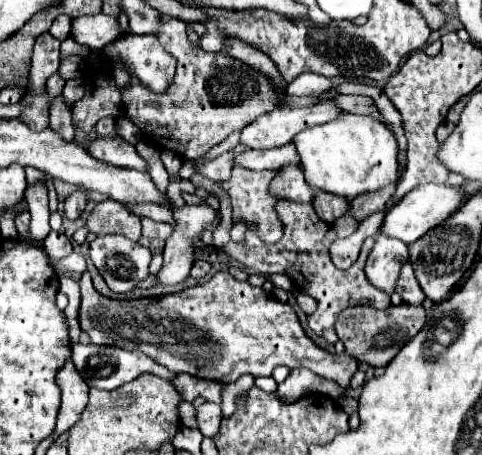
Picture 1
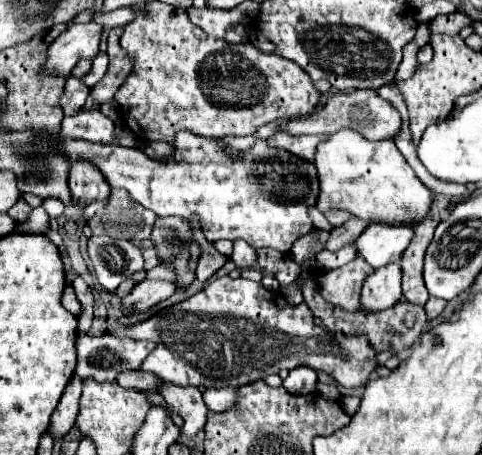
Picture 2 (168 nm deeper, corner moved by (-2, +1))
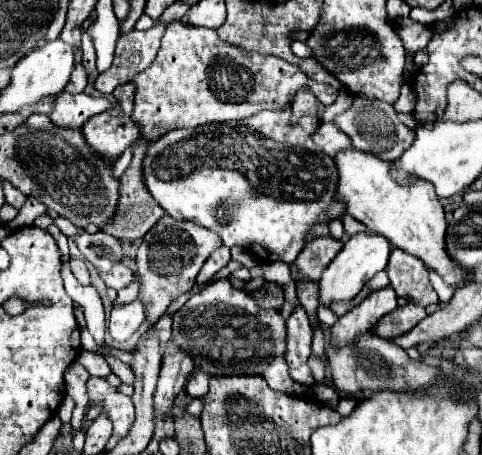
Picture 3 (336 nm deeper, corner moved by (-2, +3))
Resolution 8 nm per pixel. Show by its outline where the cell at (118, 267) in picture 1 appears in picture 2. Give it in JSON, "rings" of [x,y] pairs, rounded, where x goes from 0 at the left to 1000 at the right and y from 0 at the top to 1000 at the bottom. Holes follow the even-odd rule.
{"rings":[[[193,516],[180,530],[180,556],[193,574],[201,618],[234,644],[247,622],[297,591],[293,552],[259,525],[234,525],[226,516]]]}

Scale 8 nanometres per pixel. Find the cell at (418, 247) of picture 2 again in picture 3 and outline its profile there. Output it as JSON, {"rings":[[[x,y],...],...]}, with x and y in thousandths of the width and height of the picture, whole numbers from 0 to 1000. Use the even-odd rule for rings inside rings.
{"rings":[[[820,543],[811,552],[807,582],[799,596],[828,653],[840,653],[844,662],[873,675],[886,675],[911,662],[902,635],[890,622],[886,587],[869,565]]]}

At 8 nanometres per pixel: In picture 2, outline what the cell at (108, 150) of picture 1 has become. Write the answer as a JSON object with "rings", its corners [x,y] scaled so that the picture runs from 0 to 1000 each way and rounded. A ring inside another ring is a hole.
{"rings":[[[168,240],[156,253],[143,253],[131,262],[127,297],[143,305],[230,314],[234,266],[218,257],[205,240]]]}

